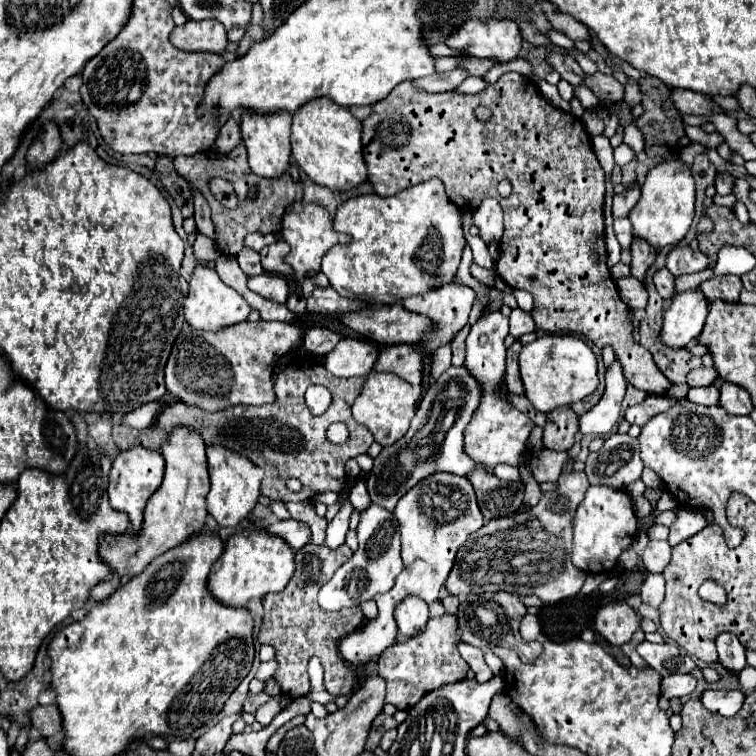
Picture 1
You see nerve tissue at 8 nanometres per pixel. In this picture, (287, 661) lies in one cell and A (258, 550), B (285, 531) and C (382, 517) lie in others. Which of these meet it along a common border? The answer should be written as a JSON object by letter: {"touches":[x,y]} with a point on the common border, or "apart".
{"A":{"touches":[288,581]},"B":{"touches":[303,546]},"C":{"touches":[326,583]}}

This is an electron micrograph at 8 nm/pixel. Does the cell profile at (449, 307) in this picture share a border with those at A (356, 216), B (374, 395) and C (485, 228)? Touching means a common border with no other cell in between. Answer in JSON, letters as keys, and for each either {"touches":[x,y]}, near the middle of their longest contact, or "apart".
{"A":{"touches":[428,291]},"B":"apart","C":"apart"}

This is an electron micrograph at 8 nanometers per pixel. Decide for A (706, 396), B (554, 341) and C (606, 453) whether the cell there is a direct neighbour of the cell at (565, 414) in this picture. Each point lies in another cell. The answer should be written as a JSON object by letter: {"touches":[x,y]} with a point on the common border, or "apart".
{"A":"apart","B":{"touches":[557,408]},"C":"apart"}

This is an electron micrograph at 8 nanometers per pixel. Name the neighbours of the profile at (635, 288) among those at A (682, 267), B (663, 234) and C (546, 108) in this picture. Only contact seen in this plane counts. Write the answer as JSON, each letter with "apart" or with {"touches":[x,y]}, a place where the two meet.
{"A":"apart","B":"apart","C":{"touches":[619,296]}}

